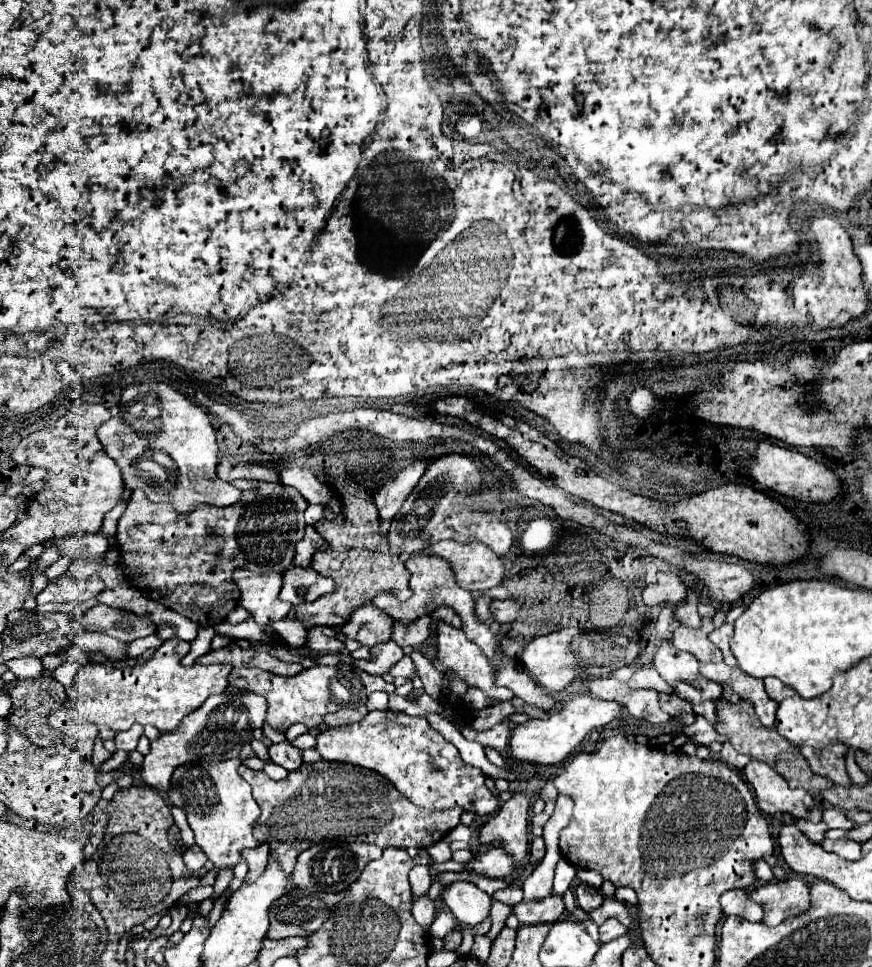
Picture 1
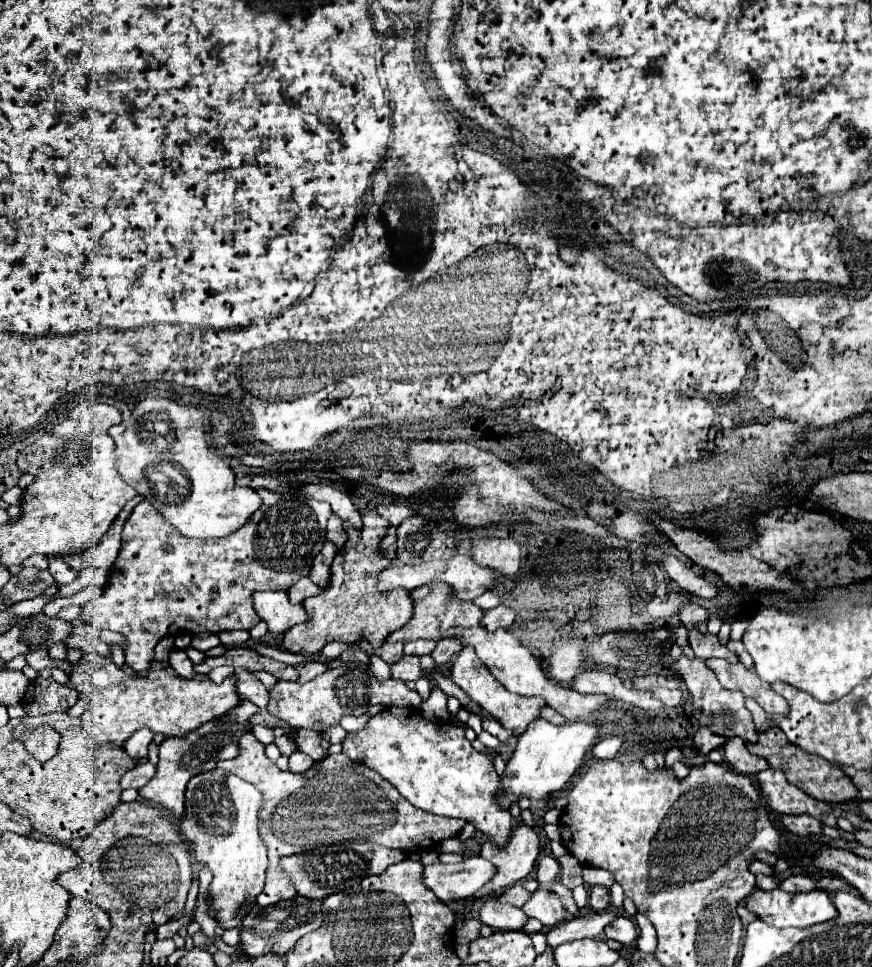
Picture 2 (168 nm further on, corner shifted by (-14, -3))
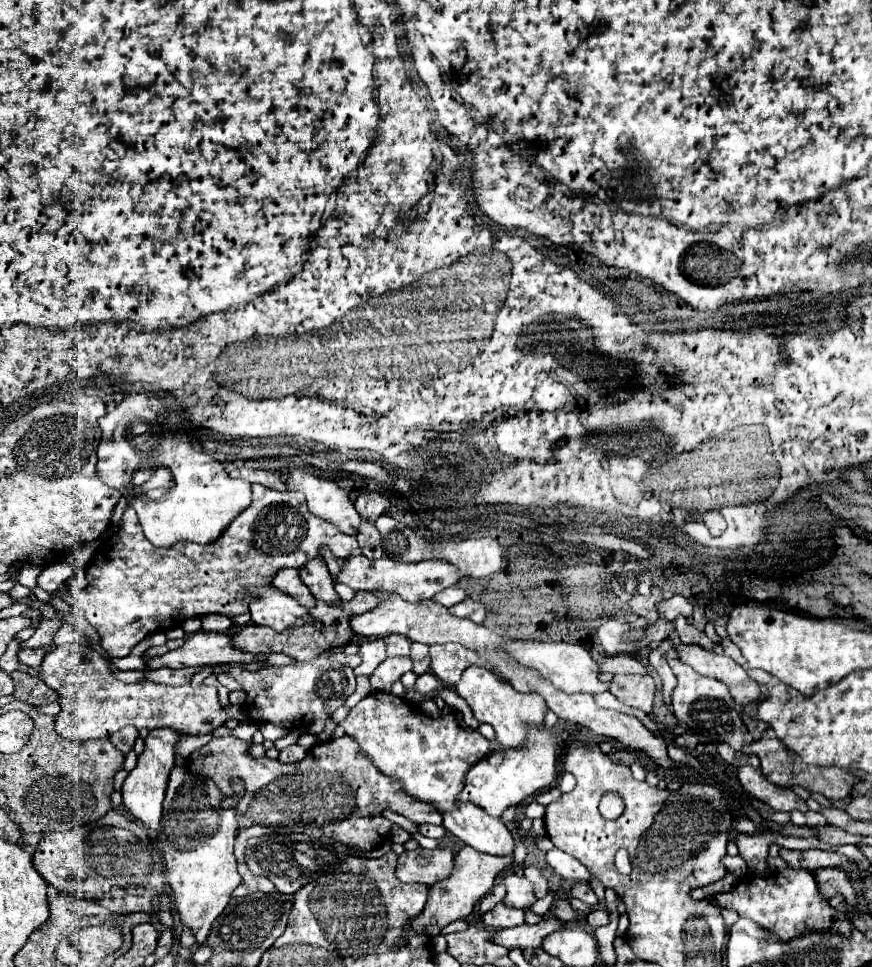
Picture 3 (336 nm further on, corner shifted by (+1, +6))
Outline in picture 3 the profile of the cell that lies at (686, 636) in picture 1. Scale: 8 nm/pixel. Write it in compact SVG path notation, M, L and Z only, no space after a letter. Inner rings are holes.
M678 617L678 619L674 621L674 625L676 625L676 633L678 633L678 637L680 637L682 643L696 643L696 645L702 645L702 647L708 649L708 651L714 649L716 643L712 643L712 641L706 637L704 631L698 631L692 623L688 623L686 617Z

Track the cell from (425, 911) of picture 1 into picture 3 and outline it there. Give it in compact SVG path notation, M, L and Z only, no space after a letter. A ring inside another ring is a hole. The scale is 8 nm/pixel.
M414 849L404 851L398 857L396 875L404 883L424 883L432 887L436 881L452 875L454 869L454 851L450 849Z

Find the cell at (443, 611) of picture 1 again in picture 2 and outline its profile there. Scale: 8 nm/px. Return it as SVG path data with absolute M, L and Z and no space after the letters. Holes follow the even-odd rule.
M443 638L443 640L439 640L439 642L437 642L435 650L431 652L431 658L433 658L433 660L435 660L435 664L441 668L441 666L449 664L449 662L451 662L451 658L453 658L453 656L457 656L461 648L463 648L463 646L461 646L461 642L459 642L459 640L455 640L455 638Z

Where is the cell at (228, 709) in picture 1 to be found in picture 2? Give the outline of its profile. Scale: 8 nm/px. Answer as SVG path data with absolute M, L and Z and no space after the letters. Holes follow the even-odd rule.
M243 700L235 710L231 710L229 714L215 718L207 724L203 724L199 730L195 730L193 734L187 734L183 738L165 738L159 746L159 764L157 764L157 772L155 776L139 790L139 796L143 800L153 802L159 808L165 808L165 812L173 818L181 818L185 812L185 786L189 782L189 778L213 770L217 766L217 762L221 760L229 760L235 758L237 752L237 742L243 736L245 724L249 722L249 718L257 712L259 708L249 702Z

